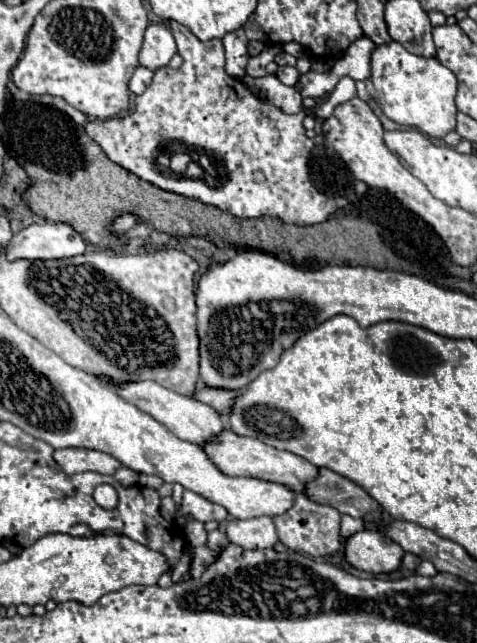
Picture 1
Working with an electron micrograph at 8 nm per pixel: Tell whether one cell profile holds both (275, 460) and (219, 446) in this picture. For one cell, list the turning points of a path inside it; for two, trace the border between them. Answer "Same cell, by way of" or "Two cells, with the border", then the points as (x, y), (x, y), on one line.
Same cell, by way of (246, 451)

